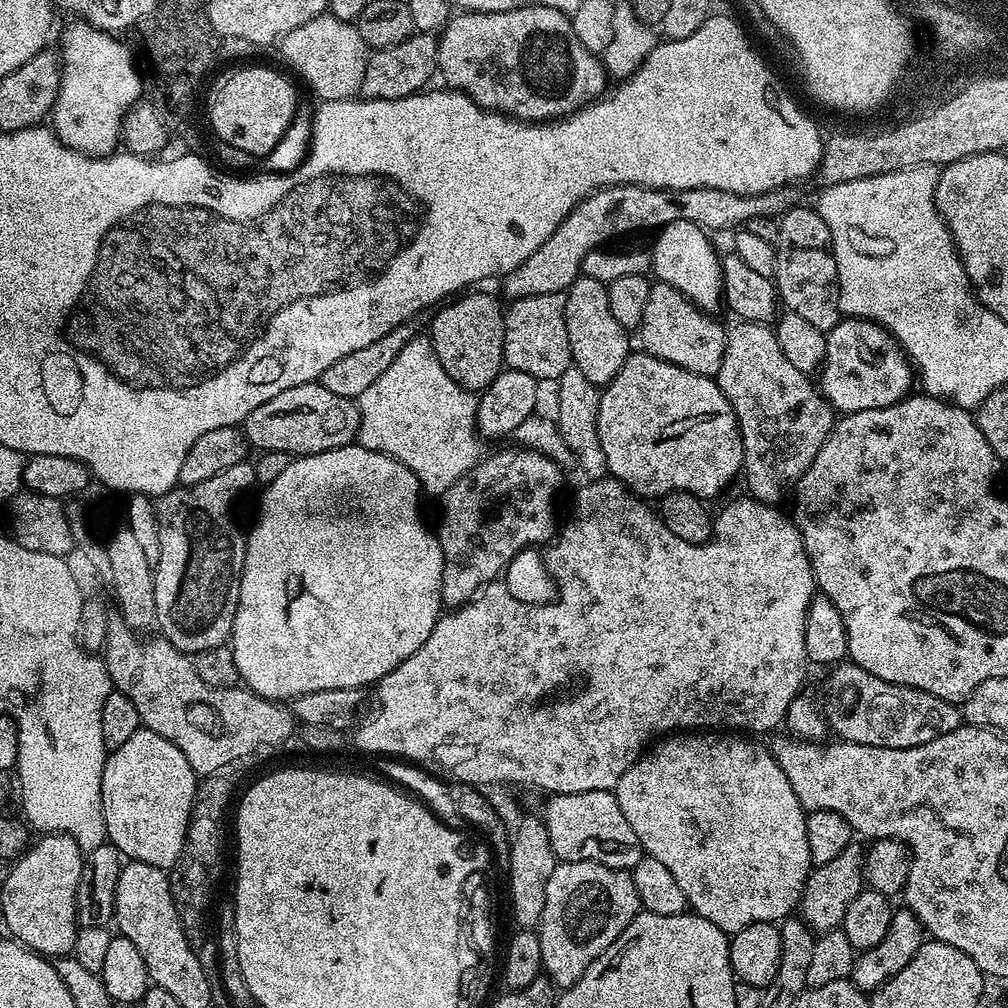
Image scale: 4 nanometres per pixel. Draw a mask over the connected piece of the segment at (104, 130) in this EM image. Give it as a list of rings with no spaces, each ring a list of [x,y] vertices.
[[[72,23],[76,24],[70,25],[60,36],[60,89],[50,113],[50,127],[70,150],[84,156],[110,156],[121,147],[125,119],[141,99],[144,84],[131,50],[120,41],[119,35],[103,32],[92,24]]]

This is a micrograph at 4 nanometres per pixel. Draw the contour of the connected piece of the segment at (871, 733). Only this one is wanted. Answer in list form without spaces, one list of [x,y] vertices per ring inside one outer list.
[[[841,662],[828,676],[828,697],[822,700],[822,712],[829,729],[837,732],[841,741],[879,748],[909,748],[922,746],[950,730],[958,730],[962,712],[957,705],[946,702],[926,690],[886,682],[874,678],[870,670],[851,662]]]

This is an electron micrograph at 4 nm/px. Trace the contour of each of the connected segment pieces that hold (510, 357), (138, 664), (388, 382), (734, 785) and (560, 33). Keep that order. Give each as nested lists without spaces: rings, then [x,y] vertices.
[[[564,292],[538,294],[534,297],[513,299],[511,303],[507,305],[504,313],[504,363],[507,367],[513,368],[514,370],[522,370],[522,374],[530,374],[538,382],[545,382],[544,380],[555,382],[559,376],[566,374],[568,368],[573,367],[572,355],[570,354],[570,334],[566,334],[566,295]]]
[[[119,618],[109,619],[108,629],[104,638],[104,647],[102,649],[102,659],[106,670],[112,679],[113,689],[122,694],[126,694],[126,698],[130,698],[130,702],[134,702],[134,710],[138,710],[140,715],[140,723],[143,727],[150,729],[154,734],[158,734],[162,738],[166,738],[174,746],[178,746],[178,750],[182,750],[182,754],[186,754],[186,762],[190,762],[192,769],[196,771],[197,777],[215,776],[223,773],[227,764],[232,764],[235,760],[240,760],[243,756],[248,756],[251,752],[256,752],[259,748],[272,748],[275,744],[289,743],[292,740],[292,732],[297,726],[297,719],[292,715],[291,711],[283,703],[267,700],[262,698],[256,692],[248,691],[247,687],[237,686],[234,688],[215,688],[214,686],[206,686],[206,682],[202,682],[202,678],[198,678],[198,670],[194,663],[193,657],[186,652],[180,652],[170,641],[157,638],[157,640],[144,640],[141,633],[128,628],[126,622]]]
[[[418,334],[402,346],[398,358],[358,397],[358,443],[402,462],[420,479],[427,495],[443,497],[482,459],[482,437],[476,431],[477,399],[477,393],[469,392],[442,370],[431,339]]]
[[[688,730],[683,734],[672,734],[661,740],[664,741],[661,744],[653,743],[639,760],[632,763],[630,770],[622,774],[614,789],[618,806],[622,806],[622,814],[626,814],[626,822],[630,822],[634,834],[638,834],[638,842],[644,847],[645,853],[658,858],[658,862],[662,862],[662,866],[666,866],[666,870],[674,874],[674,882],[678,882],[678,888],[685,895],[687,907],[697,916],[706,918],[706,922],[714,922],[718,930],[731,934],[738,930],[746,930],[746,926],[754,926],[758,922],[776,924],[791,917],[797,911],[800,895],[804,892],[804,884],[814,865],[810,858],[810,842],[806,838],[807,815],[798,802],[794,786],[790,786],[790,778],[786,778],[782,766],[778,766],[776,757],[765,745],[763,748],[762,745],[755,744],[752,741],[755,739],[744,734],[721,734],[716,730]]]
[[[535,2],[527,4],[505,12],[464,10],[453,15],[439,33],[436,45],[439,79],[444,79],[449,89],[464,92],[487,111],[503,112],[513,120],[529,122],[559,120],[601,99],[609,87],[610,77],[605,71],[603,59],[578,42],[570,16],[550,6]]]

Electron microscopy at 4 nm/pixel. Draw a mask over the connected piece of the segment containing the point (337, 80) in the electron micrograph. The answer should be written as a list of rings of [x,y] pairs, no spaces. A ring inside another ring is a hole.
[[[331,14],[316,16],[284,35],[279,48],[285,62],[308,83],[317,101],[346,100],[359,93],[370,49],[362,42],[362,34],[358,34],[355,23],[339,20]]]

